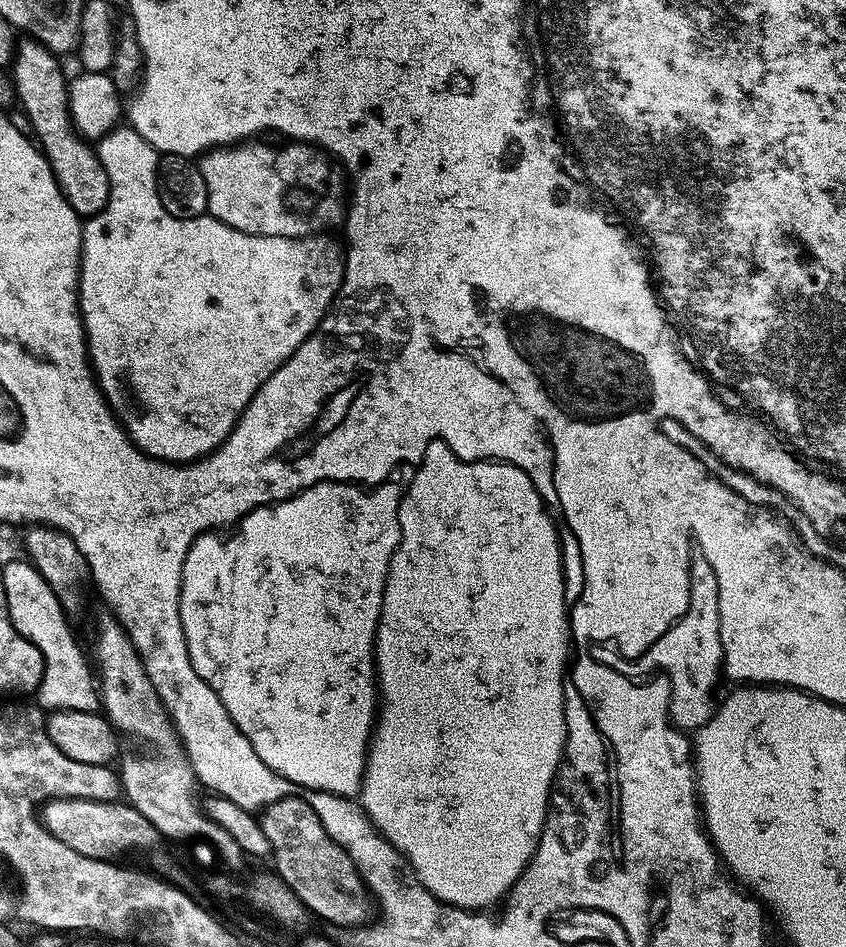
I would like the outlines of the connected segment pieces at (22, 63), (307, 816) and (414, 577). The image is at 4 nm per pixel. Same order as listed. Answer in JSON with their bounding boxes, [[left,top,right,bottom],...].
[[10,38,108,218],[259,794,374,930],[358,439,568,910]]

